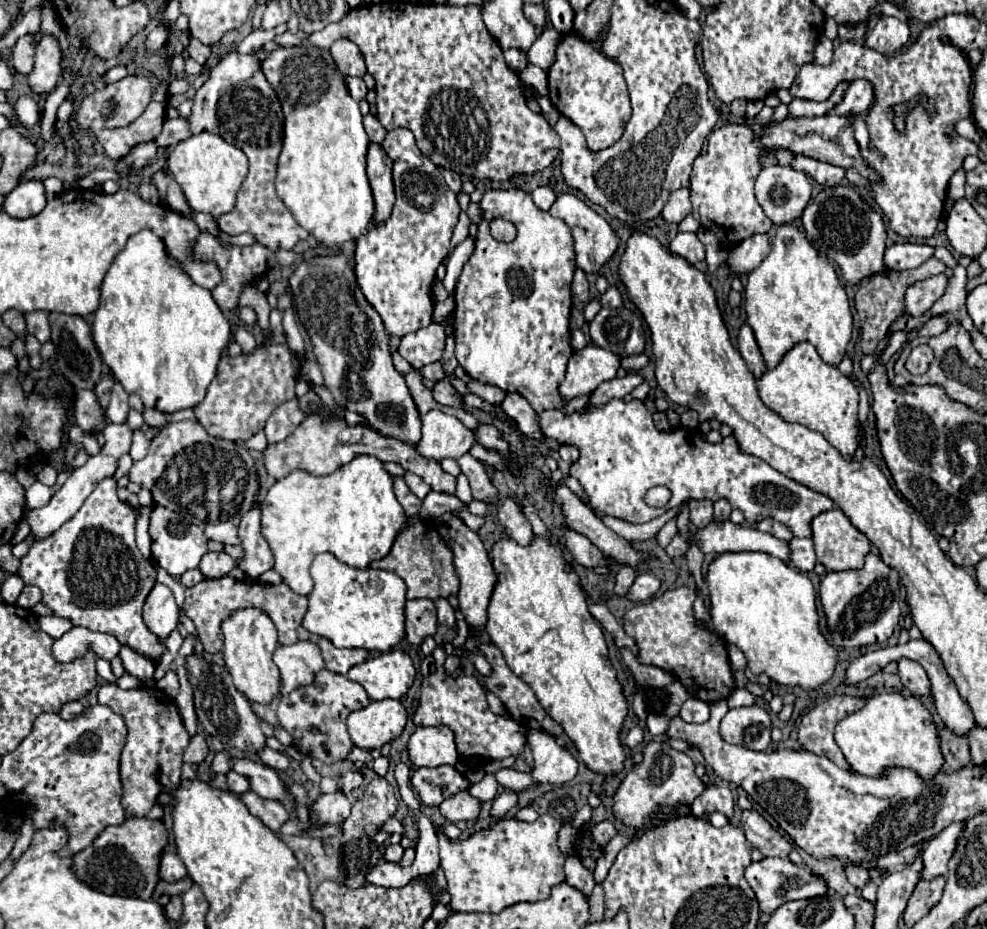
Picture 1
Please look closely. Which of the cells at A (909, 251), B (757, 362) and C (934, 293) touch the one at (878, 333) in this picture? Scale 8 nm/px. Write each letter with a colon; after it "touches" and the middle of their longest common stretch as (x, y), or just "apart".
A: touches (910, 268)
B: apart
C: touches (915, 282)

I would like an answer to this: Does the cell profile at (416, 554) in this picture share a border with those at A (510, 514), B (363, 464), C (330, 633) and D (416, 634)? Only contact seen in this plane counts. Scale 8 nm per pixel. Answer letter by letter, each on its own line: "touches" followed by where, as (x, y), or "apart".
A: apart
B: touches (392, 543)
C: touches (393, 573)
D: touches (421, 597)

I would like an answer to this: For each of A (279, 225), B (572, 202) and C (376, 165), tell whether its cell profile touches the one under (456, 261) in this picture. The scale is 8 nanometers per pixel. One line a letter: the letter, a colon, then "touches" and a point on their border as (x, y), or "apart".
A: apart
B: apart
C: apart

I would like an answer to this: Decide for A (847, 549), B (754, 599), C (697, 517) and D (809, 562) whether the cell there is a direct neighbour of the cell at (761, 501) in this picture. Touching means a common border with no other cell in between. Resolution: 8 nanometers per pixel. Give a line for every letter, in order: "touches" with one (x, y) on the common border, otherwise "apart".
A: touches (815, 516)
B: apart
C: touches (703, 498)
D: touches (802, 537)

